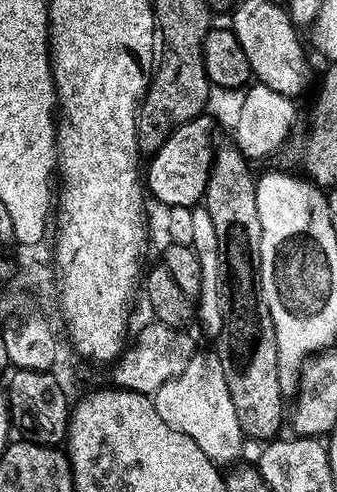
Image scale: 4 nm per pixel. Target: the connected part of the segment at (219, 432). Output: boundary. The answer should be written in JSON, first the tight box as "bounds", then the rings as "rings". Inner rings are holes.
{"bounds":[152,353,246,464],"rings":[[[193,353],[182,377],[166,381],[152,399],[158,416],[175,430],[186,432],[186,436],[206,452],[209,460],[217,464],[237,461],[235,458],[246,443],[246,435],[240,426],[238,412],[234,412],[234,400],[230,400],[230,388],[226,384],[226,372],[222,372],[219,353]]]}

